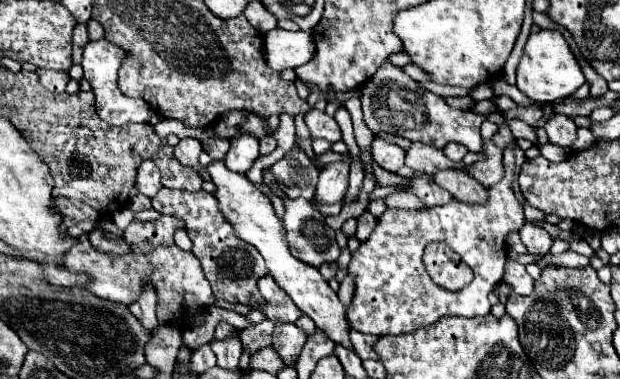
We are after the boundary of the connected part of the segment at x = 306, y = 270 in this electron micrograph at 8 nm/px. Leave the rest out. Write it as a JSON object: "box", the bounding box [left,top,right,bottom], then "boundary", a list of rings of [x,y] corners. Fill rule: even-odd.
{"box":[207,161,353,349],"boundary":[[[211,161],[207,165],[207,173],[209,173],[209,177],[215,185],[213,195],[217,198],[221,213],[233,225],[237,237],[241,237],[245,243],[253,245],[263,255],[263,259],[267,263],[267,269],[271,271],[277,285],[295,301],[295,305],[307,317],[313,319],[317,329],[327,333],[327,337],[331,341],[335,341],[335,345],[345,345],[347,349],[353,349],[353,345],[349,341],[349,331],[351,329],[347,325],[345,305],[341,305],[337,293],[327,285],[327,281],[323,281],[321,273],[315,267],[305,265],[303,261],[295,259],[289,253],[289,247],[285,243],[283,225],[281,225],[281,221],[277,221],[277,215],[273,211],[271,201],[245,175],[237,175],[237,173],[229,171],[223,161]]]}

